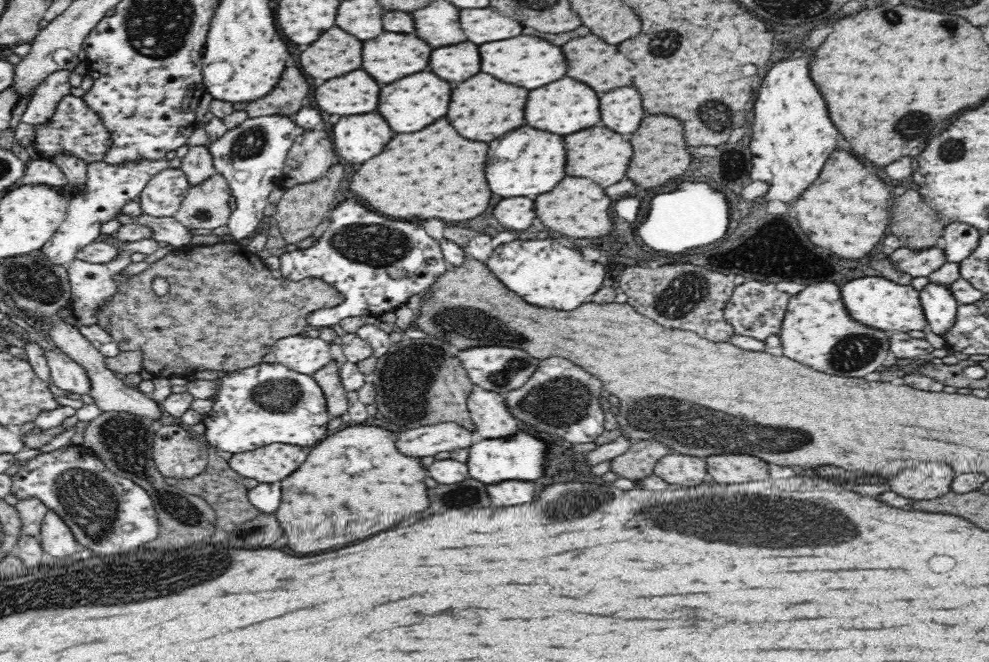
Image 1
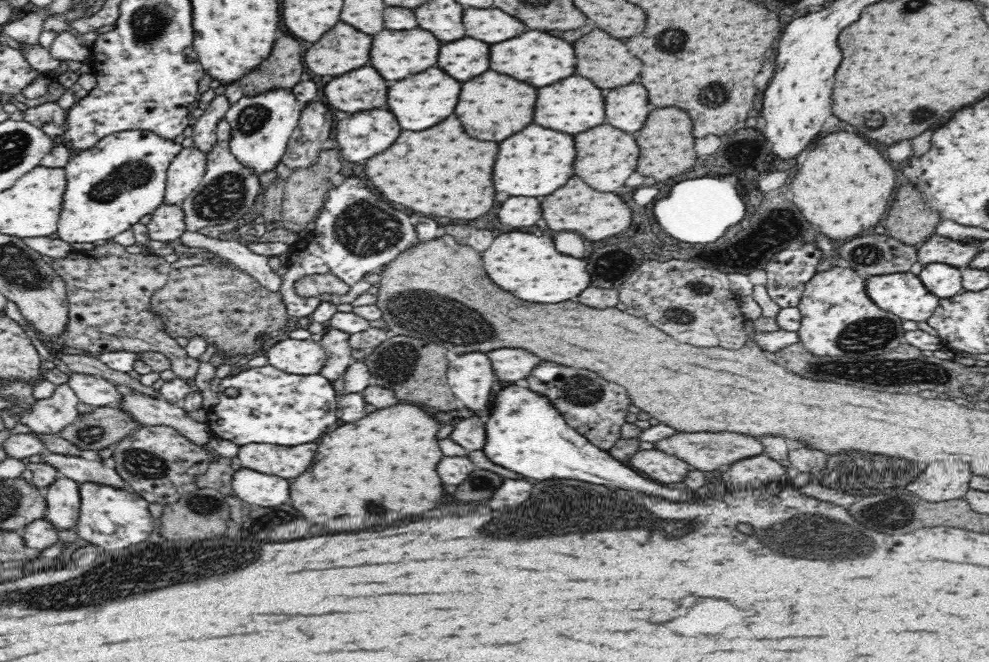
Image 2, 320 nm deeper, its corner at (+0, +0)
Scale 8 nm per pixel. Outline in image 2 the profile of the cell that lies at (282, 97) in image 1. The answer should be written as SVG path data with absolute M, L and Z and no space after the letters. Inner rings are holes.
M284 34L278 38L278 42L274 42L270 56L264 58L248 74L238 78L238 82L244 95L254 96L272 88L291 89L300 82L302 72L302 46L298 40Z

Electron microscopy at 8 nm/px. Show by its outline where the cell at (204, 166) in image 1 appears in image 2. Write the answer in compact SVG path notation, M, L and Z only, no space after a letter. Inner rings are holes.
M225 94L214 96L207 104L202 106L197 113L197 121L193 128L194 145L202 152L208 152L217 139L217 124L225 118L229 109L230 101Z

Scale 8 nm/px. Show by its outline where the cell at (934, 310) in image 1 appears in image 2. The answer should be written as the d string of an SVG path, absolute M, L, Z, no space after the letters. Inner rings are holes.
M933 263L918 274L924 286L940 299L962 294L967 290L962 284L961 270L944 263Z

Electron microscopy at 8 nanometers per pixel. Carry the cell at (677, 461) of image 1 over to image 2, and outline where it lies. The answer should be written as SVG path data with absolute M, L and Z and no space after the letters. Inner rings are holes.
M640 449L626 464L647 479L670 486L680 486L692 465L658 449Z

